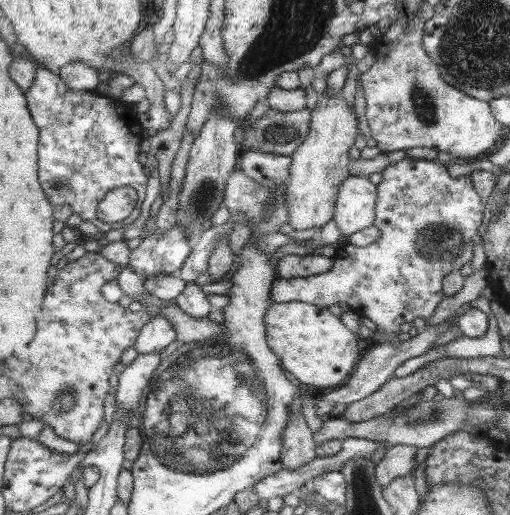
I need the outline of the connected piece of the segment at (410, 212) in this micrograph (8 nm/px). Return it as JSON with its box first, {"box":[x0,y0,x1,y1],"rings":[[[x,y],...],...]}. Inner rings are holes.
{"box":[271,157,484,345],"rings":[[[405,157],[388,164],[382,173],[382,181],[376,184],[376,215],[374,227],[380,231],[378,240],[360,247],[346,243],[337,249],[328,271],[308,277],[282,279],[276,277],[271,285],[271,299],[274,303],[300,301],[326,308],[328,305],[346,303],[359,318],[370,319],[380,334],[377,339],[399,345],[396,338],[401,323],[408,323],[416,317],[426,320],[434,314],[443,300],[442,281],[448,273],[459,271],[472,259],[472,245],[482,225],[484,207],[468,176],[452,179],[446,165],[435,160],[418,160]]]}

